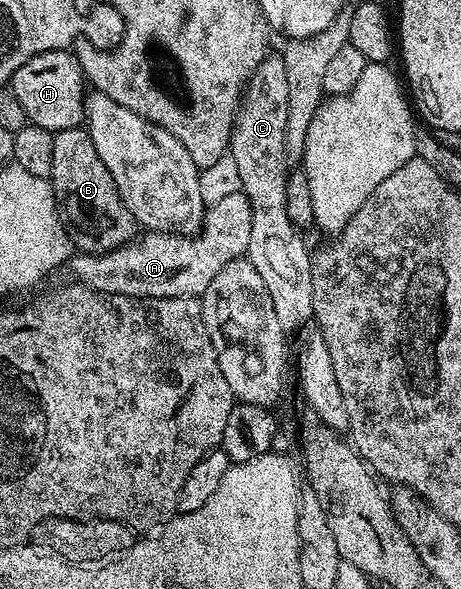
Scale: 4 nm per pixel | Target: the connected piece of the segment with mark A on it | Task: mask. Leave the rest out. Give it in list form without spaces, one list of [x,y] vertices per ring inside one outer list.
[[[240,193],[221,197],[221,201],[210,204],[203,216],[203,227],[194,236],[165,234],[158,231],[144,232],[124,247],[106,251],[100,255],[76,254],[70,260],[72,280],[78,281],[85,287],[92,287],[101,293],[128,295],[129,297],[191,297],[200,298],[209,283],[217,277],[217,273],[233,260],[242,258],[248,249],[250,230],[253,229],[253,208],[246,195]]]

